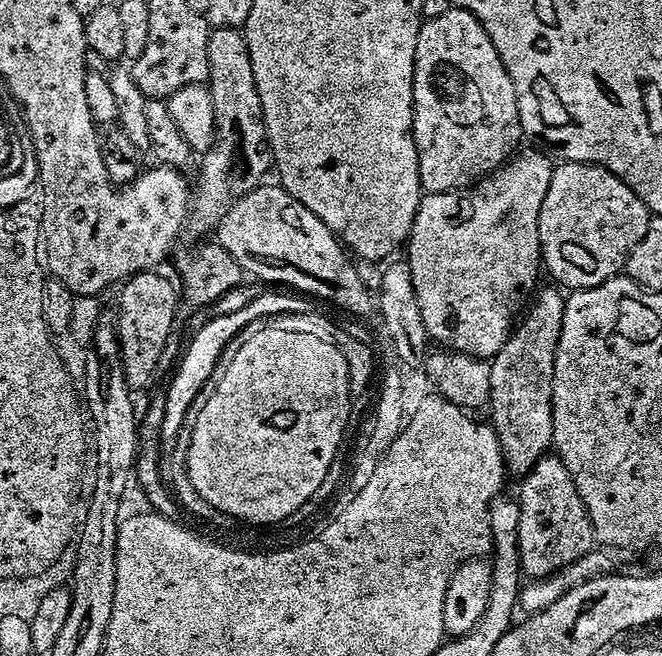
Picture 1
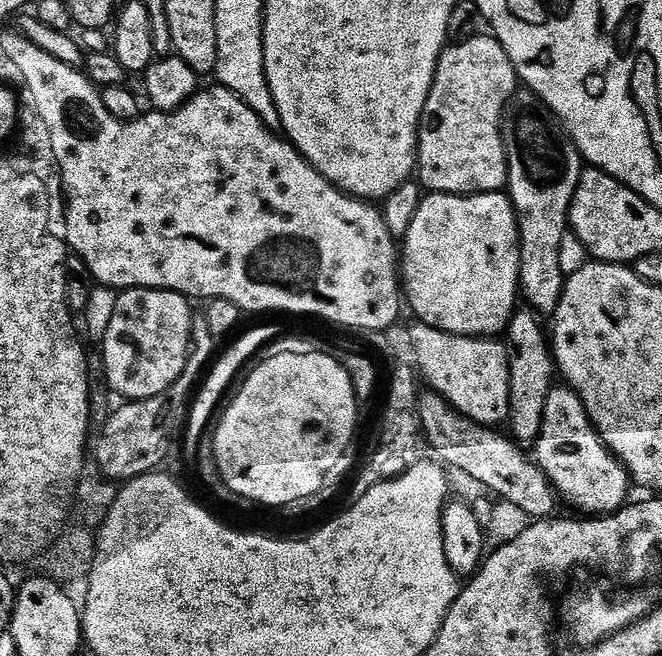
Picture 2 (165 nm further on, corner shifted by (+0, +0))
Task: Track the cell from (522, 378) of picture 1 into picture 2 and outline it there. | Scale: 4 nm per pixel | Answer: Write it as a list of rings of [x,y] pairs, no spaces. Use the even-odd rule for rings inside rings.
[[[518,90],[508,101],[504,110],[504,149],[508,159],[507,195],[516,212],[516,221],[520,227],[520,292],[528,299],[527,307],[541,317],[548,318],[555,313],[564,293],[566,271],[560,261],[560,247],[564,244],[564,235],[570,232],[568,215],[574,202],[574,194],[578,190],[582,157],[576,145],[568,139],[559,120],[540,99],[527,90]]]

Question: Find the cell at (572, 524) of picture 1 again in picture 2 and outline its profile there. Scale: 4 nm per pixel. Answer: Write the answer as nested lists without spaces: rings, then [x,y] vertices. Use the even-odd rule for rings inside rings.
[[[556,386],[553,387],[552,392],[546,398],[546,407],[543,411],[543,418],[542,418],[542,430],[540,431],[540,438],[536,441],[534,445],[534,451],[537,452],[538,456],[536,455],[536,462],[539,464],[540,468],[543,470],[545,475],[550,481],[550,485],[556,490],[559,494],[561,499],[565,498],[578,509],[584,511],[581,513],[590,515],[590,516],[597,516],[601,514],[611,514],[616,512],[618,509],[623,508],[624,505],[627,503],[629,499],[629,492],[632,490],[632,483],[631,477],[628,474],[627,470],[624,468],[624,464],[621,463],[619,459],[609,449],[605,446],[604,443],[600,440],[600,436],[597,434],[596,428],[592,424],[592,420],[589,418],[588,411],[586,410],[586,406],[583,404],[582,401],[578,398],[578,394],[575,390],[567,387],[567,386]]]

